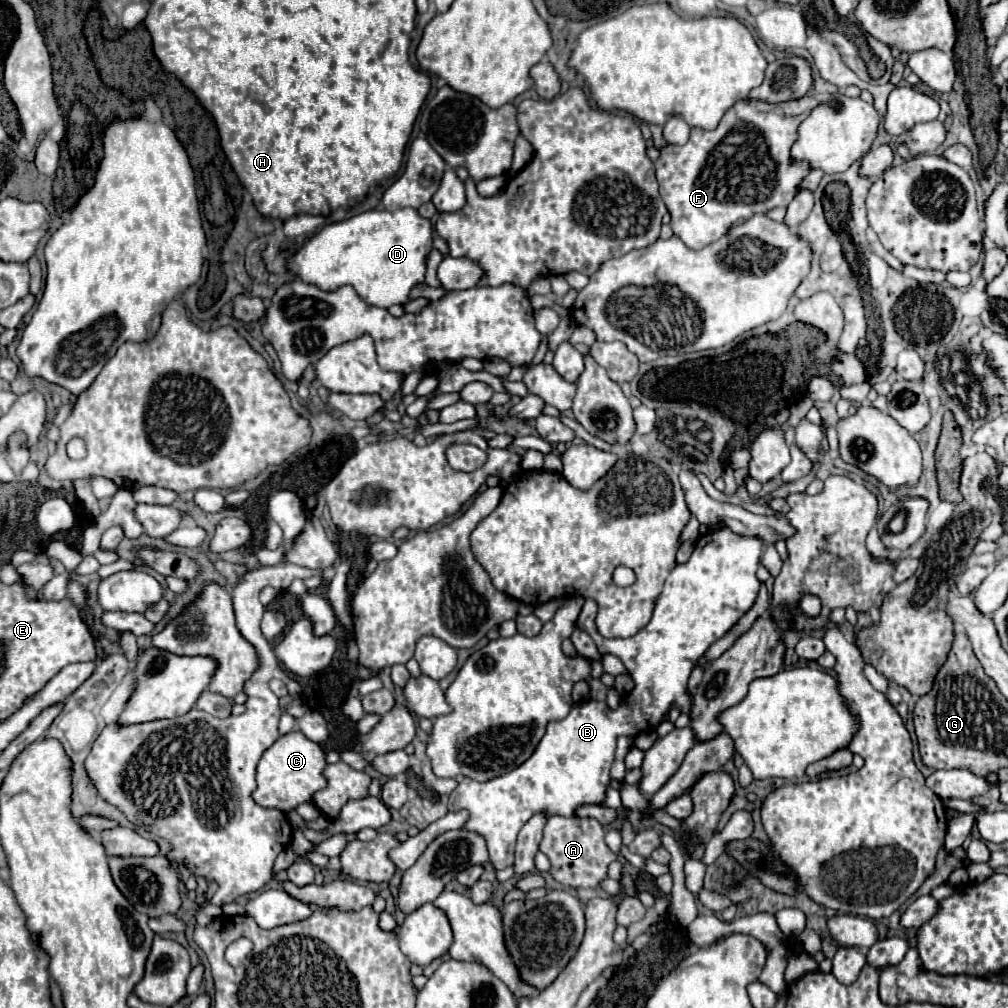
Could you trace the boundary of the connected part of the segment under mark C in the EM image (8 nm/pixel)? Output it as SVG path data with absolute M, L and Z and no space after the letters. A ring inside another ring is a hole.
M297 730L279 736L279 740L263 752L257 764L257 788L253 792L253 800L261 808L277 808L281 812L291 812L299 804L309 802L317 790L323 790L327 786L323 778L325 766L325 752L317 742L311 742Z

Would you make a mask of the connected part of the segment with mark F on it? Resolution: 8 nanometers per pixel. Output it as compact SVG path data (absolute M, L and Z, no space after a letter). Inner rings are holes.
M803 96L793 102L767 104L741 100L725 112L719 126L711 132L693 128L685 146L665 146L655 170L659 174L659 192L671 214L671 228L689 248L699 250L709 242L719 240L731 226L743 224L753 214L763 214L775 206L787 206L799 190L799 182L809 174L807 162L791 162L789 150L797 140L797 126L803 122L813 106L819 102L811 96Z

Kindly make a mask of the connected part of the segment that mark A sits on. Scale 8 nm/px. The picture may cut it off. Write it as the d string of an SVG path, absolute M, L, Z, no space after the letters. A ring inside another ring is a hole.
M551 816L545 824L545 834L539 850L549 858L549 874L571 888L597 888L607 878L607 868L617 854L605 844L605 830L595 818L567 818Z

